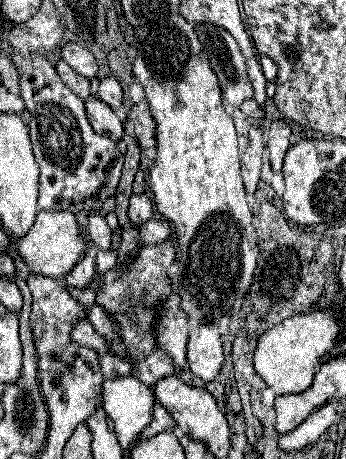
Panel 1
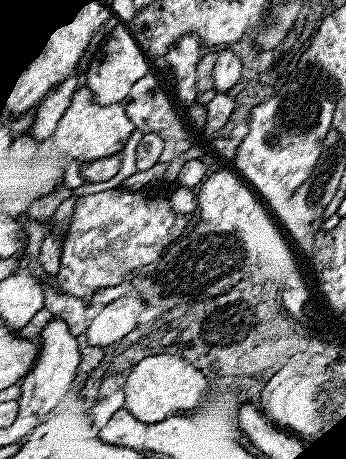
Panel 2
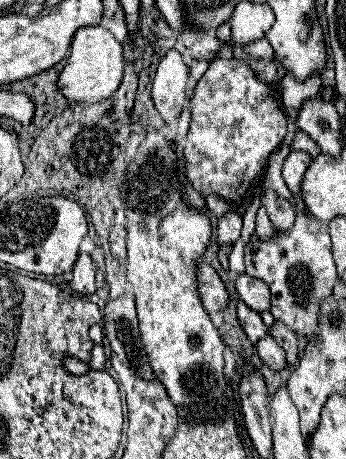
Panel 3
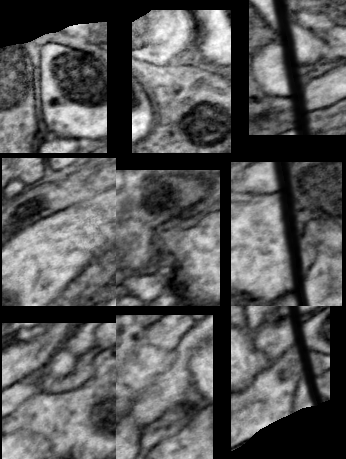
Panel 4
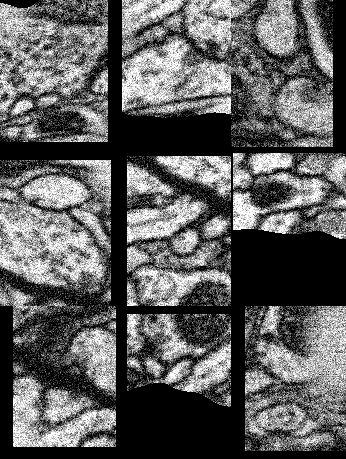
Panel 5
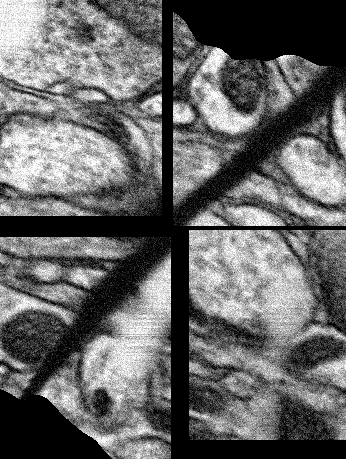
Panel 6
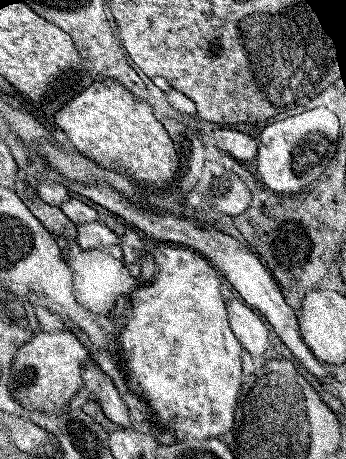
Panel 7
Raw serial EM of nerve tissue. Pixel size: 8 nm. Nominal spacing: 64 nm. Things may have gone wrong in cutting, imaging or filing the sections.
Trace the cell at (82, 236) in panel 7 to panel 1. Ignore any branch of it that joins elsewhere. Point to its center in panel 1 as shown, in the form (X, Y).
(104, 121)

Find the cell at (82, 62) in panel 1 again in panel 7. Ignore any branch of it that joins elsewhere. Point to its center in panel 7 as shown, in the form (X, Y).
(57, 194)

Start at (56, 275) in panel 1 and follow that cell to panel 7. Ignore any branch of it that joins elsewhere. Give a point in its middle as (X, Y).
(46, 375)

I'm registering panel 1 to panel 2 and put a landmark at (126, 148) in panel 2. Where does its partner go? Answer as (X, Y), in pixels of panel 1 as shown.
(79, 236)

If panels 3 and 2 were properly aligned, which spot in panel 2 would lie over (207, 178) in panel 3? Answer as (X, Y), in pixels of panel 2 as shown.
(172, 220)

